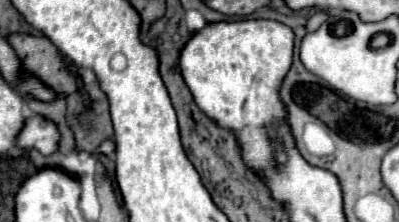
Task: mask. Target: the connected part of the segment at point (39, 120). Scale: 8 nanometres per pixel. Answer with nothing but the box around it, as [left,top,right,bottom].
[17,116,59,156]

